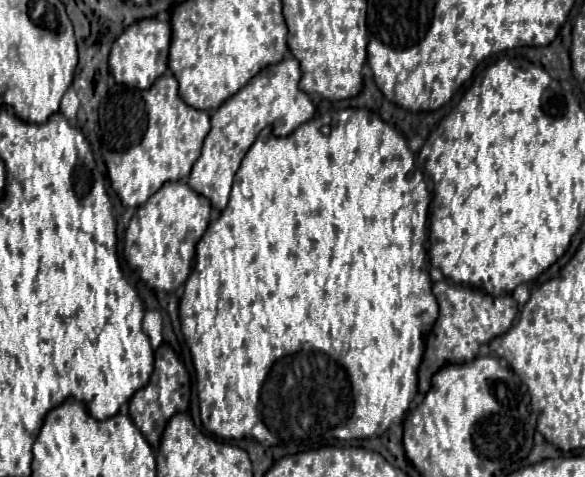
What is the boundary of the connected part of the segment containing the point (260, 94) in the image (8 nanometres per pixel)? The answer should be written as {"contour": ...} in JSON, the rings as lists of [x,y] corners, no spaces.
{"contour":[[[284,58],[278,64],[272,64],[264,68],[258,76],[252,78],[248,86],[244,86],[238,94],[228,98],[212,116],[212,130],[208,132],[204,140],[204,148],[196,164],[192,166],[188,186],[192,190],[198,190],[198,194],[206,196],[212,206],[222,212],[226,208],[230,188],[234,174],[246,156],[246,150],[254,144],[256,136],[262,128],[272,126],[272,132],[278,136],[290,134],[290,130],[296,130],[302,126],[302,122],[310,122],[314,118],[314,104],[308,98],[306,92],[298,88],[302,78],[300,66],[296,58]]]}

